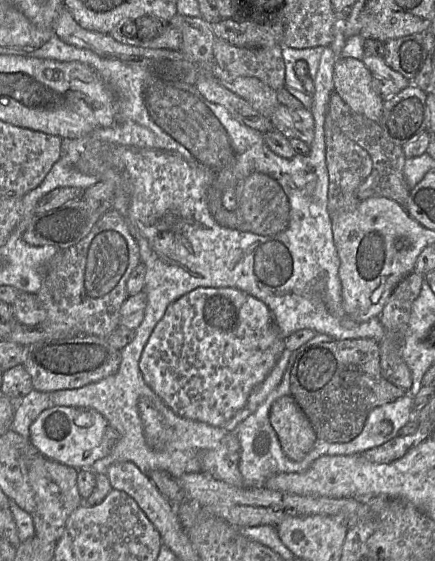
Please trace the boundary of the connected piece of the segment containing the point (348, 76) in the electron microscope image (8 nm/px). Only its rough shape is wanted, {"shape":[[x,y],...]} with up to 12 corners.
{"shape":[[340,57],[334,91],[379,122],[384,99],[362,60]]}

